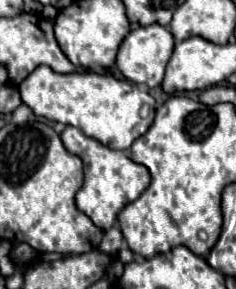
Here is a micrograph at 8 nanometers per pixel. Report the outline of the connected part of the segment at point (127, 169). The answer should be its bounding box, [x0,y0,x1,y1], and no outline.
[61,126,151,230]

